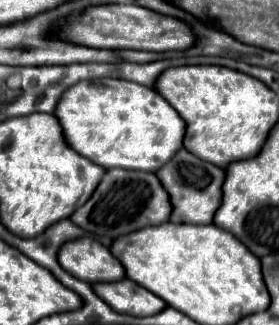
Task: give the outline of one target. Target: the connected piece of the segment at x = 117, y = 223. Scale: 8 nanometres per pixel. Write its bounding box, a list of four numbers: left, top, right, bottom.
[70,169,172,239]

